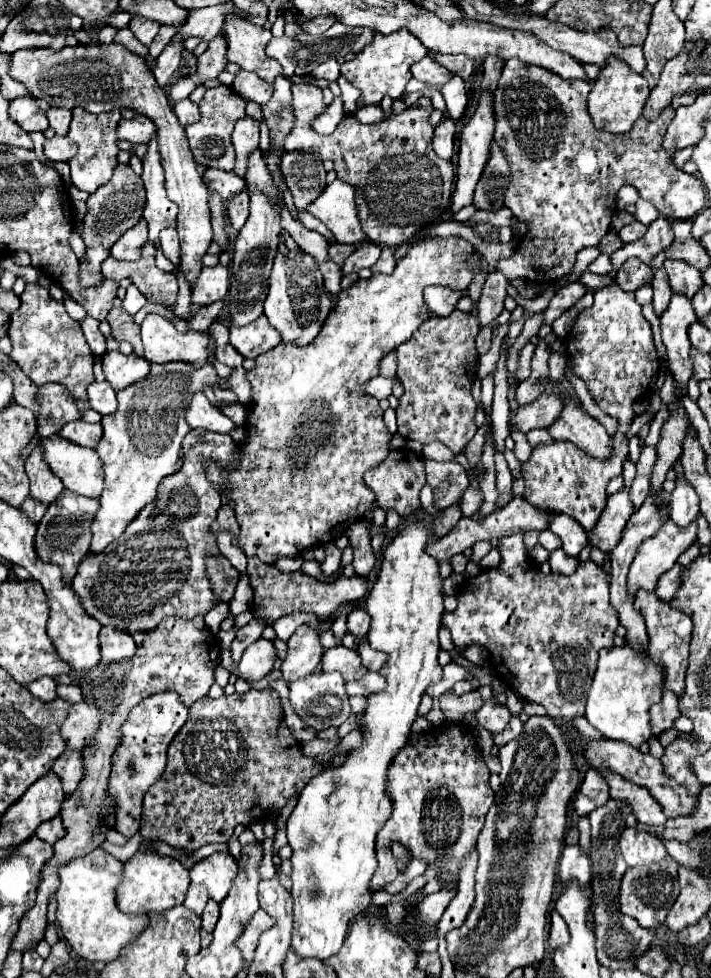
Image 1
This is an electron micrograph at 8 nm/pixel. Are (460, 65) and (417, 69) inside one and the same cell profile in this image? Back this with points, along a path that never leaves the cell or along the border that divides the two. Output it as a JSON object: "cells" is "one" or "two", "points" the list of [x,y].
{"cells":"two","points":[[433,57],[433,59],[438,64],[440,64],[440,66],[446,68],[446,70],[450,71],[453,75]]}

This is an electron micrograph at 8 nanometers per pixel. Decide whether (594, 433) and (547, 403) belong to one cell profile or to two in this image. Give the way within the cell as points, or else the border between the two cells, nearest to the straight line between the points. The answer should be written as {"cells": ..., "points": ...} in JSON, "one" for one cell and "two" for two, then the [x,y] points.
{"cells":"two","points":[[545,391],[557,394],[565,402],[564,409],[562,410],[562,415],[558,418],[558,420],[554,422],[554,424],[552,424],[547,429]]}

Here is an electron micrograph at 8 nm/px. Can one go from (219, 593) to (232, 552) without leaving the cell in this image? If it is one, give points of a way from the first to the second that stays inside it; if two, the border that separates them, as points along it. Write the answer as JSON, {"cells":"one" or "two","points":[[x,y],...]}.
{"cells":"two","points":[[221,555],[225,556],[238,569],[238,572],[242,576]]}

